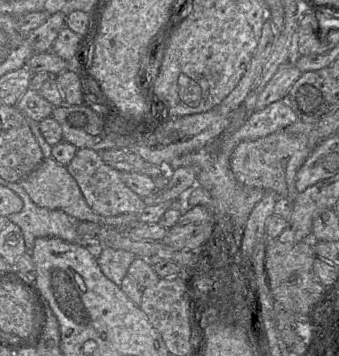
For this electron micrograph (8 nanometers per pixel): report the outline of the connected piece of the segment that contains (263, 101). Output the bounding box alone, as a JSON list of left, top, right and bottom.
[255,61,301,110]

